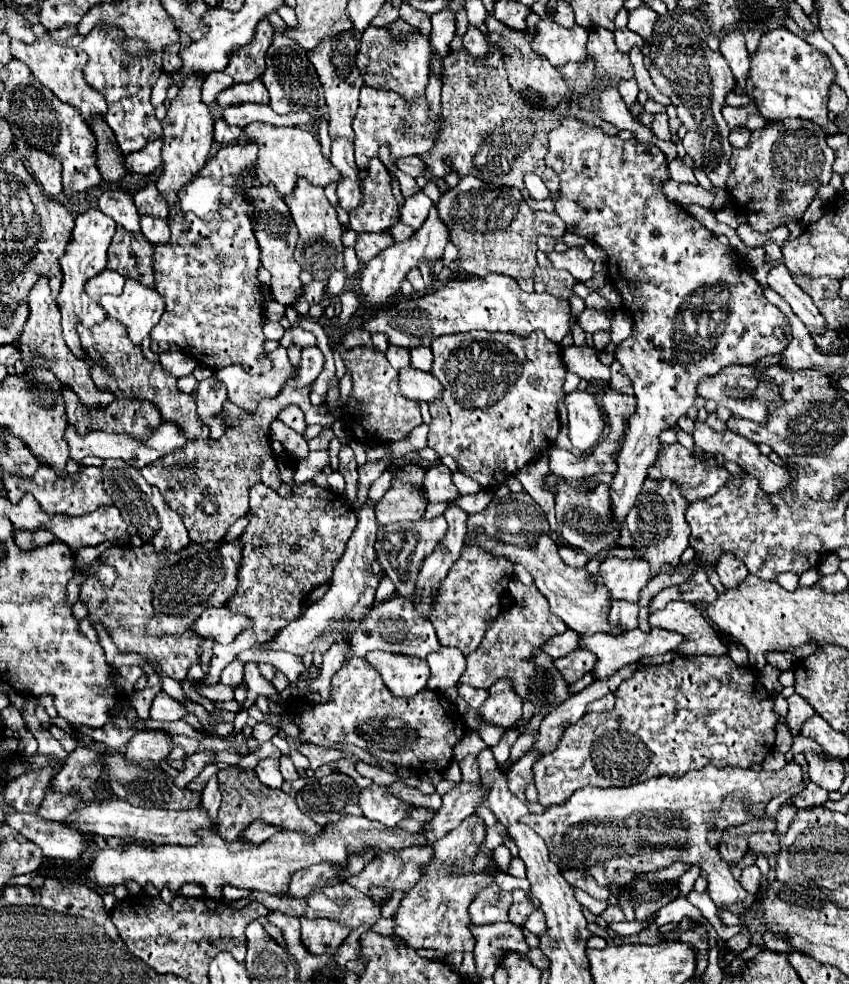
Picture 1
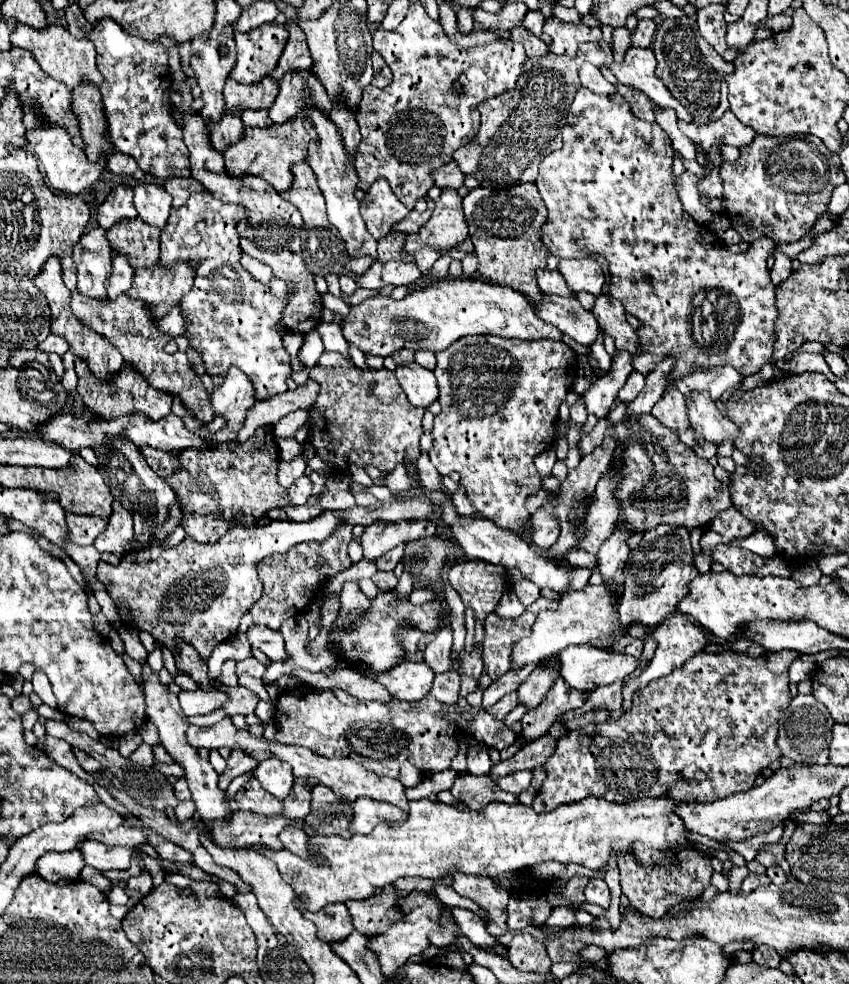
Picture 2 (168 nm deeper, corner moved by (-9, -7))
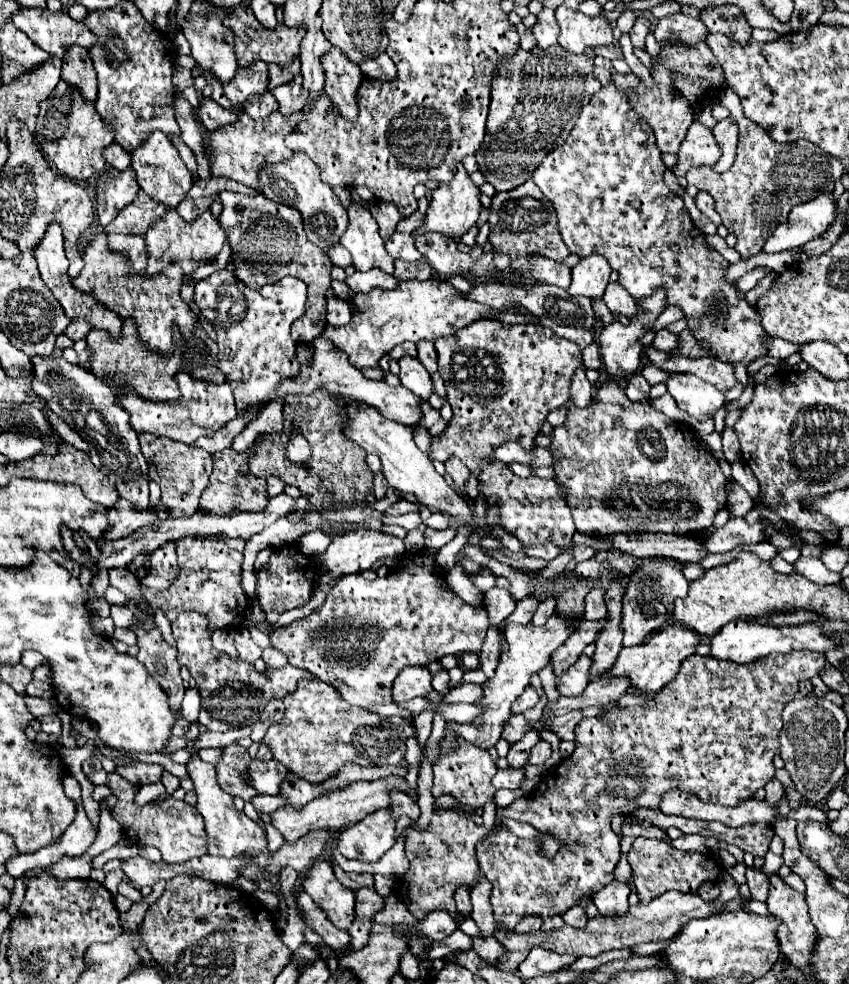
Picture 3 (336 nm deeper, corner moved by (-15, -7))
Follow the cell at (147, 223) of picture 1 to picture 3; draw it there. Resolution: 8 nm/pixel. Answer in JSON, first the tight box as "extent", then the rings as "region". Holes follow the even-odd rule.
{"extent":[131,132,193,208],"region":[[[153,132],[151,140],[147,140],[147,144],[143,144],[143,148],[137,148],[131,156],[133,156],[131,168],[137,174],[137,182],[139,182],[141,190],[147,196],[151,196],[153,200],[165,204],[167,208],[175,208],[175,204],[179,204],[187,196],[189,188],[193,186],[191,172],[183,164],[177,148],[169,142],[167,136],[163,136],[163,132]]]}

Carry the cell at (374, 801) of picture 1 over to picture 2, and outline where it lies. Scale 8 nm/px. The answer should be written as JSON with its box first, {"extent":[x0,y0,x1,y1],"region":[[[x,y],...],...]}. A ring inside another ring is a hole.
{"extent":[349,798,407,832],"region":[[[359,798],[355,802],[355,818],[349,826],[349,832],[371,832],[377,822],[397,822],[405,820],[407,814],[401,812],[399,808],[379,802],[379,800],[369,800],[369,798]]]}

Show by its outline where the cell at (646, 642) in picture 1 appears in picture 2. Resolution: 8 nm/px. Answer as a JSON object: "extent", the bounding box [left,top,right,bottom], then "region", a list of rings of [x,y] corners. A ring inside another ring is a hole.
{"extent":[559,644,641,690],"region":[[[573,644],[565,648],[559,658],[561,678],[575,690],[593,690],[611,684],[637,670],[641,664],[641,658],[611,654],[609,650],[597,650],[587,644]]]}

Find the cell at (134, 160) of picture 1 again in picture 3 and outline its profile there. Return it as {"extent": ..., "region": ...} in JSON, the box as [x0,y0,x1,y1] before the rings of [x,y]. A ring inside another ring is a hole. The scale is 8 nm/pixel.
{"extent":[105,144,131,170],"region":[[[111,144],[107,146],[107,152],[105,152],[105,160],[111,168],[117,168],[117,170],[127,170],[131,168],[131,154],[129,152],[123,152],[119,148],[119,144]]]}

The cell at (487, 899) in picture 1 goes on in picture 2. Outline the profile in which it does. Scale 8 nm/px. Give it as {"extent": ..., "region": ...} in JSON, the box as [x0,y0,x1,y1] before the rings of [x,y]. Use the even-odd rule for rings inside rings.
{"extent":[449,872,509,936],"region":[[[449,872],[453,878],[453,890],[459,896],[471,898],[479,906],[483,906],[489,912],[489,926],[487,932],[493,936],[505,934],[507,932],[507,902],[509,902],[509,892],[503,888],[495,888],[489,878],[479,878],[479,876],[465,876],[463,872]]]}

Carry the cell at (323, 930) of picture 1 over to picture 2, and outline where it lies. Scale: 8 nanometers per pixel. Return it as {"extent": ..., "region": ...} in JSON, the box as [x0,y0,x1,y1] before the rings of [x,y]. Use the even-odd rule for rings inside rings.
{"extent":[303,904,353,942],"region":[[[333,904],[333,906],[325,906],[319,912],[309,912],[303,910],[303,916],[311,922],[315,922],[317,926],[317,936],[325,942],[339,942],[345,940],[349,936],[349,932],[353,932],[351,926],[351,916],[347,912],[347,906],[343,904]]]}

